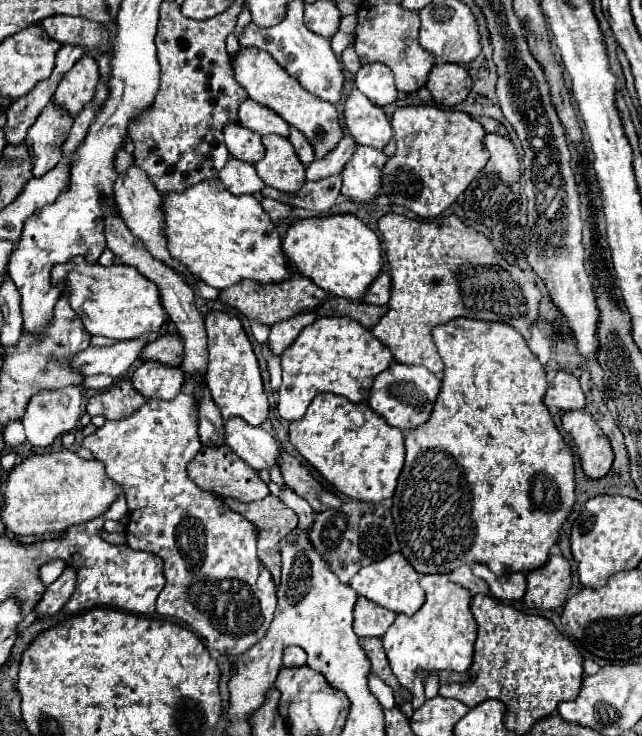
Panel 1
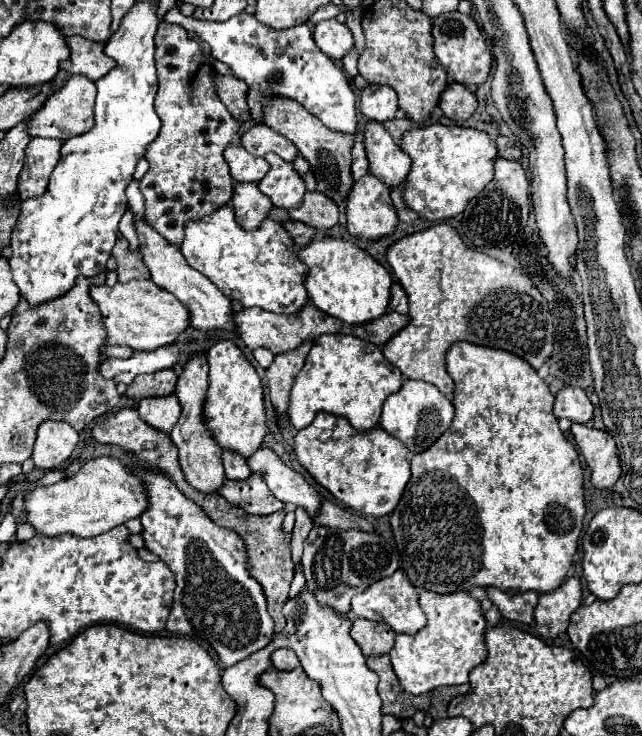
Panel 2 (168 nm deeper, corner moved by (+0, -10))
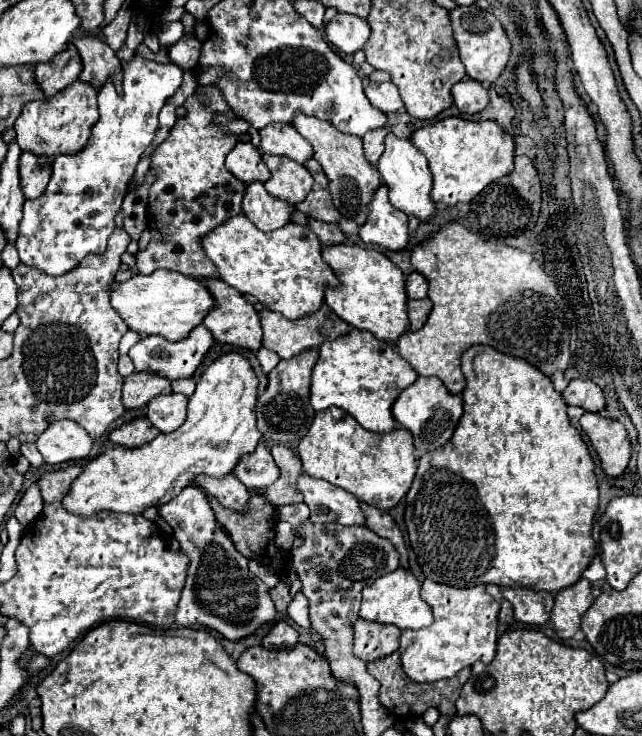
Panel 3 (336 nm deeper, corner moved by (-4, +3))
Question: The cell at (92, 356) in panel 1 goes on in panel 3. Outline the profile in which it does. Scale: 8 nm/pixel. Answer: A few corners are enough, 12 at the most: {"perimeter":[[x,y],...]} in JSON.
{"perimeter":[[199,325],[183,341],[143,337],[129,349],[139,373],[191,379],[213,345]]}

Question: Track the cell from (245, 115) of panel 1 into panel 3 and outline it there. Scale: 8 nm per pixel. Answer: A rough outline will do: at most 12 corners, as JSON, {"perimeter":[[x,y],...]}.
{"perimeter":[[291,125],[259,131],[261,151],[297,163],[313,157],[313,147]]}

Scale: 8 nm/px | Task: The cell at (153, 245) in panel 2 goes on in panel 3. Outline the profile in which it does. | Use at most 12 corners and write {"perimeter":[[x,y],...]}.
{"perimeter":[[203,279],[217,301],[203,321],[219,343],[257,353],[257,311],[225,281]]}

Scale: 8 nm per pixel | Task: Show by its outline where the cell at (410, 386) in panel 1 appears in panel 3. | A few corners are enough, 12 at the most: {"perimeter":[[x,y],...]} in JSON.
{"perimeter":[[419,377],[393,405],[419,453],[449,443],[461,395]]}

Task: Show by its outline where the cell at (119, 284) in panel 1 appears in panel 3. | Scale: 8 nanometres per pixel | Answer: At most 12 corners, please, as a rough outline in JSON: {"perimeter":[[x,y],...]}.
{"perimeter":[[159,269],[115,283],[133,331],[181,341],[215,299],[203,281]]}

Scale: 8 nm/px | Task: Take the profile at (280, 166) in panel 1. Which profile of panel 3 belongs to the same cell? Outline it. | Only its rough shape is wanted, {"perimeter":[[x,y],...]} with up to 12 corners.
{"perimeter":[[263,155],[271,171],[265,189],[297,205],[313,189],[305,165]]}

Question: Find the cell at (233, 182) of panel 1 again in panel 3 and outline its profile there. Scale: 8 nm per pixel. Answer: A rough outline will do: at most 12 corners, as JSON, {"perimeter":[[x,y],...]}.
{"perimeter":[[247,185],[243,213],[261,231],[291,223],[295,205]]}

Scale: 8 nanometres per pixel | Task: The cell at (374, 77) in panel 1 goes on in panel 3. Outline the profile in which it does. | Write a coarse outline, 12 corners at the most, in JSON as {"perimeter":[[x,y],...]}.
{"perimeter":[[371,83],[365,95],[383,113],[403,109],[393,83]]}

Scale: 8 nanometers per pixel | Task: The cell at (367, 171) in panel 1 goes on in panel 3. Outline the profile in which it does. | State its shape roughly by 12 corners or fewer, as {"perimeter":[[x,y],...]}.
{"perimeter":[[379,187],[361,241],[387,251],[409,247],[407,215]]}

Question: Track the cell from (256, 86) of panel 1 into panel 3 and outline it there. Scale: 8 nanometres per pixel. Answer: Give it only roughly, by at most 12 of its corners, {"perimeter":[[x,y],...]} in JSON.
{"perimeter":[[317,117],[293,127],[313,145],[337,211],[365,223],[381,185],[363,141]]}

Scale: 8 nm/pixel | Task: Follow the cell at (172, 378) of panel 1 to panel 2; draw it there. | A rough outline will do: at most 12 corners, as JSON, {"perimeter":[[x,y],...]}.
{"perimeter":[[175,394],[147,396],[137,412],[169,434],[181,416]]}

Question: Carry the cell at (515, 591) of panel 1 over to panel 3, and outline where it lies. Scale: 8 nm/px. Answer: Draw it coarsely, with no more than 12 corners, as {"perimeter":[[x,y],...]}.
{"perimeter":[[525,587],[503,589],[515,619],[545,625],[553,611],[553,593]]}

